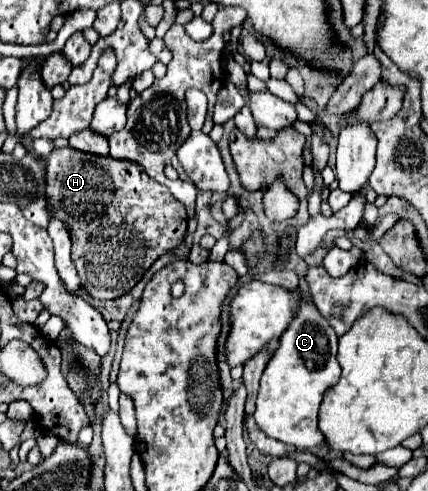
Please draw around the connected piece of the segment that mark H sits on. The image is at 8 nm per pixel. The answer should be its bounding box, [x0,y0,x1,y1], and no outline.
[46,147,188,301]

